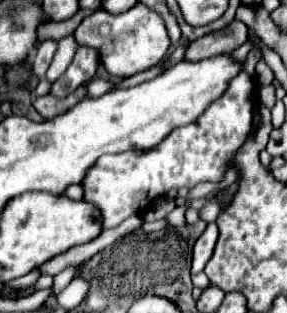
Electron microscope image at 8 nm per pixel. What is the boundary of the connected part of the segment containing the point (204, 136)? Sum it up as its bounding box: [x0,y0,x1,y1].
[81,71,255,229]

